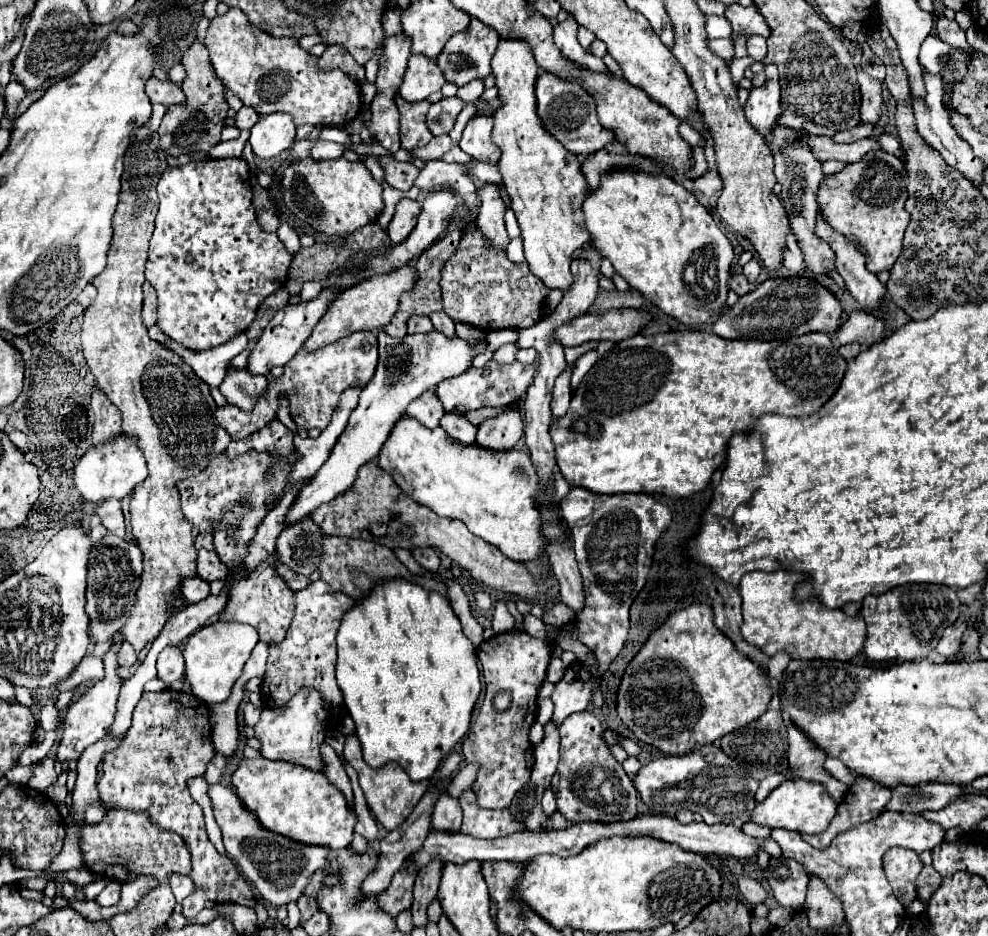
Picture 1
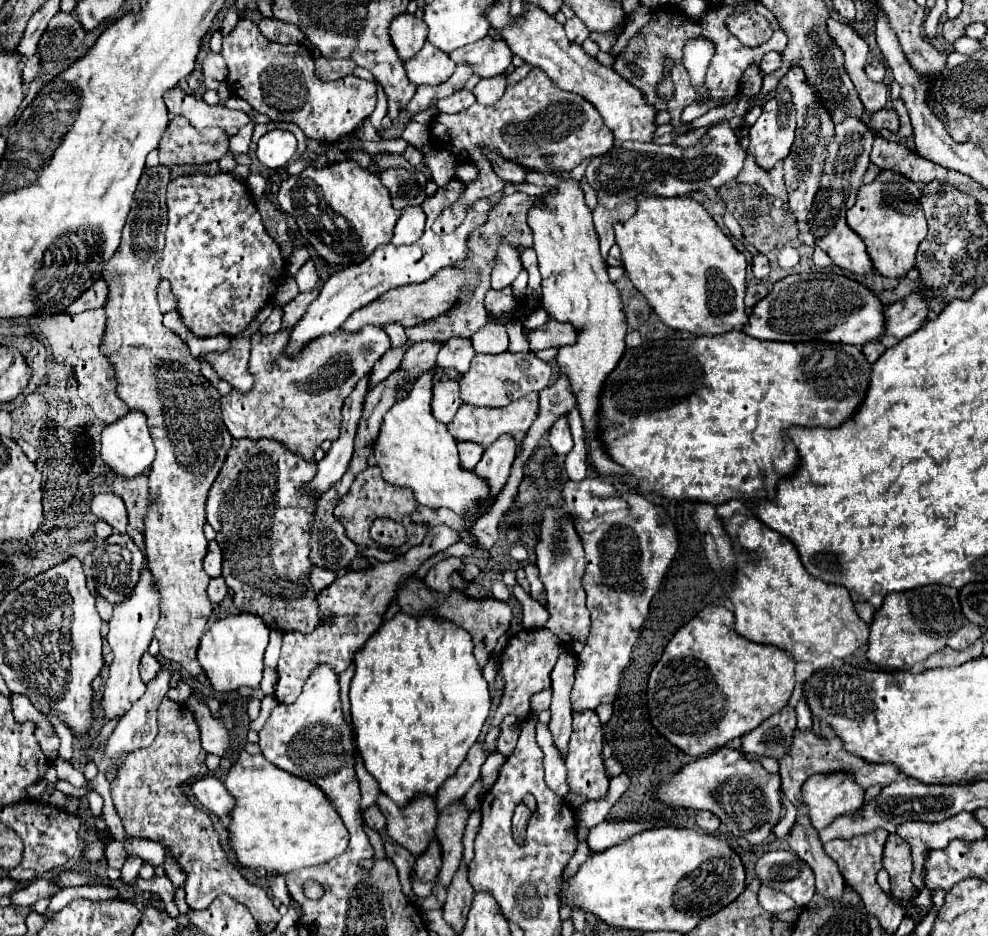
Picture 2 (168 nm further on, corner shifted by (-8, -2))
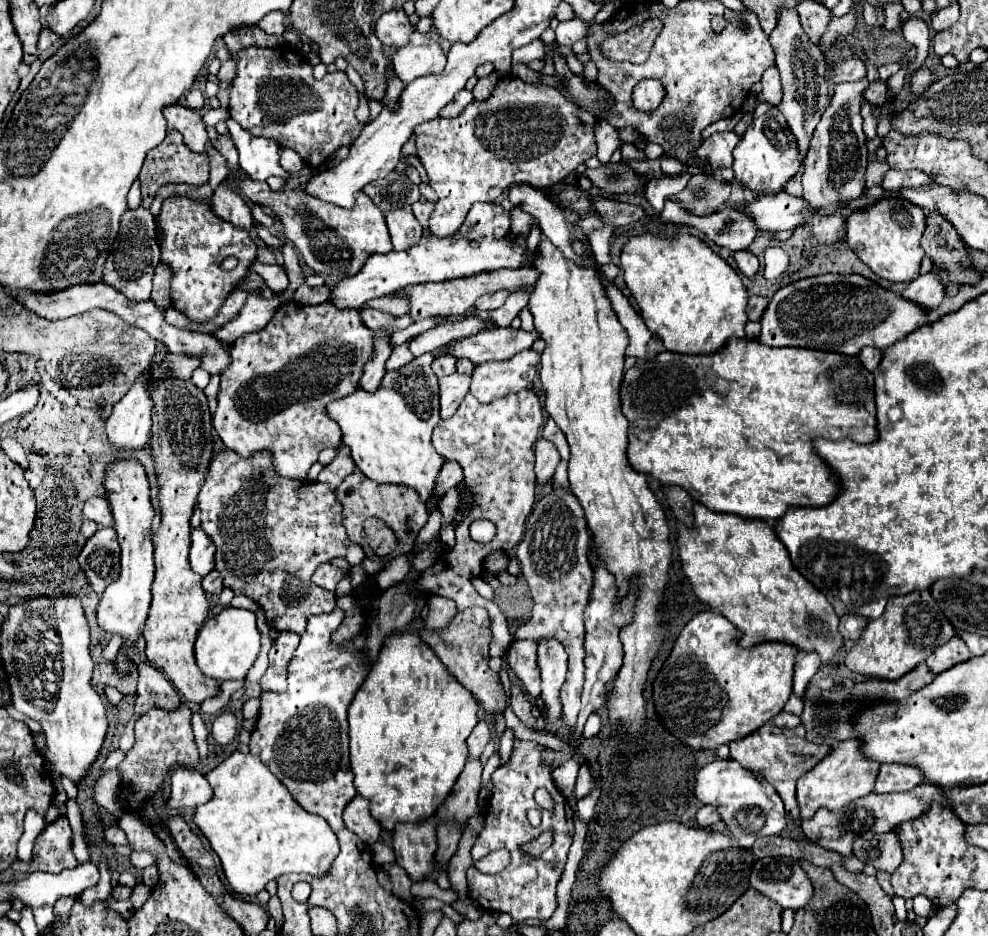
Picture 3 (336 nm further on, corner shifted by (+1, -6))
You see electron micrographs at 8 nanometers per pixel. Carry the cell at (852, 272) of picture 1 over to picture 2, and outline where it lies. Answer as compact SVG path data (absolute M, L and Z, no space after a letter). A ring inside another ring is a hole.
M845 117L841 123L835 123L835 139L827 147L827 159L823 163L819 191L807 215L807 223L811 227L811 235L815 237L815 245L821 247L837 267L851 269L857 275L873 273L873 267L861 237L847 225L845 211L851 209L857 201L857 191L863 185L863 177L871 163L869 155L871 155L873 139L875 135L871 133L869 125L857 117Z

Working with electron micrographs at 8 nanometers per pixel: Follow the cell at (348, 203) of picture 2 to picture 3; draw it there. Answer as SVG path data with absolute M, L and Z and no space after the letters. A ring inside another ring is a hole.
M244 179L238 183L238 189L252 201L262 207L268 207L276 213L276 217L284 225L284 235L294 243L304 263L314 269L318 275L334 275L334 277L352 277L356 275L366 259L372 253L388 253L392 251L392 243L388 237L384 213L366 197L366 193L356 193L354 209L342 209L338 205L330 205L318 201L318 197L310 197L304 189L286 189L272 191L268 183Z

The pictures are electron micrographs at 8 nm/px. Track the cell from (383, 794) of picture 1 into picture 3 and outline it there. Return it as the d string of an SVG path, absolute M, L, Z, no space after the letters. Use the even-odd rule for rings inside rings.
M398 823L392 831L392 849L396 853L396 863L410 875L410 879L422 881L422 877L434 869L434 823Z

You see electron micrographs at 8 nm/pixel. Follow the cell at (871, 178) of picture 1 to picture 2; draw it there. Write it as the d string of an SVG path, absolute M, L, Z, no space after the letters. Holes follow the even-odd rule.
M881 171L875 183L859 189L857 205L847 211L847 223L863 239L875 271L883 277L905 277L915 267L917 247L927 235L927 219L919 199L919 185L897 173Z

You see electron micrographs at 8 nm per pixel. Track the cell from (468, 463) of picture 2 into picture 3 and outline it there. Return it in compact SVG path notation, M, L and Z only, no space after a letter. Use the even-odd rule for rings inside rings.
M446 461L444 467L442 467L442 471L440 471L440 475L438 475L438 479L436 479L436 493L442 495L448 489L460 485L462 477L464 477L462 467L456 461Z

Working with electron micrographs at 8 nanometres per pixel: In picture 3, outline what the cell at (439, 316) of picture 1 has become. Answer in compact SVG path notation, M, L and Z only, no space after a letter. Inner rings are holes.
M438 357L438 359L434 359L432 369L434 369L436 377L452 375L456 371L456 359L454 357Z

